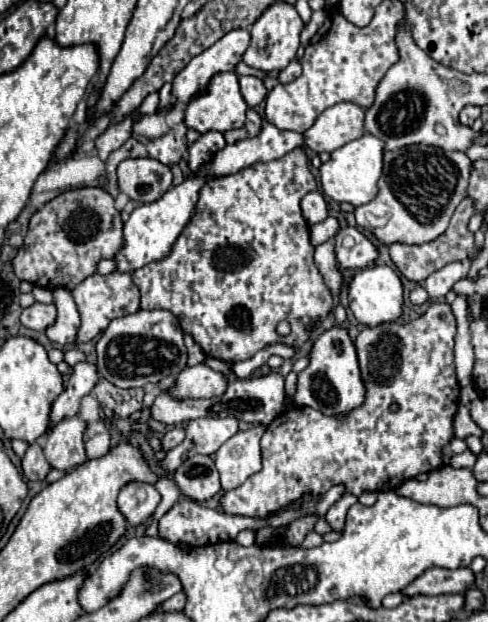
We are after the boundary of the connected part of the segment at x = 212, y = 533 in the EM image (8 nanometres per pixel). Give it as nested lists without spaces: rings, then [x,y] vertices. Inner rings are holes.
[[[334,485],[330,487],[330,491],[326,495],[322,495],[320,501],[308,501],[304,505],[300,505],[298,509],[290,509],[290,511],[284,511],[280,515],[274,515],[270,519],[252,519],[252,517],[232,517],[221,510],[208,509],[208,507],[200,506],[196,501],[192,499],[180,499],[160,521],[158,521],[158,537],[160,539],[166,539],[174,545],[180,545],[180,547],[196,547],[196,545],[208,545],[208,543],[216,543],[216,541],[229,541],[235,540],[236,535],[242,531],[242,529],[258,529],[258,527],[264,527],[264,525],[272,525],[272,527],[282,527],[282,525],[288,525],[292,519],[300,517],[300,515],[306,515],[306,513],[318,513],[318,515],[326,515],[326,511],[346,493],[344,485]]]

